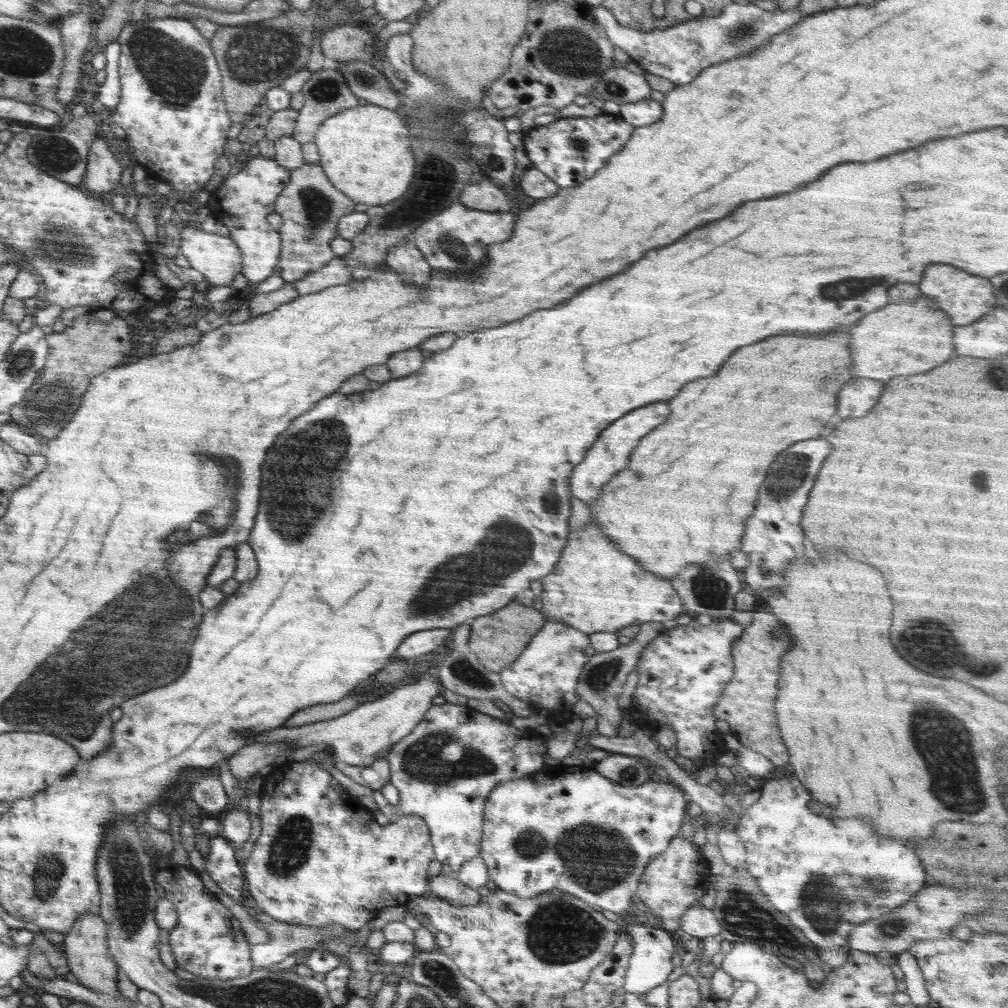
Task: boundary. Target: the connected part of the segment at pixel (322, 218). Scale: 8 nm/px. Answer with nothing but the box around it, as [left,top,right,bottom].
[274,162,356,283]

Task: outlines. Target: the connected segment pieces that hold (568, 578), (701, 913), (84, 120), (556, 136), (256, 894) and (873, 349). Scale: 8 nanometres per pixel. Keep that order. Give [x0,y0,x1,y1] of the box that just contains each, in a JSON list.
[[539,518,686,635],[680,904,722,938],[27,115,98,186],[521,114,635,188],[241,753,435,930],[850,295,954,380]]

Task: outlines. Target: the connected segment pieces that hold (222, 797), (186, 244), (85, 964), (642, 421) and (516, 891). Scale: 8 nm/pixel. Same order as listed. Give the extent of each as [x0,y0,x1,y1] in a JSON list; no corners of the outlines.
[[190,774,226,816],[180,221,242,286],[63,914,127,1000],[570,402,670,504],[481,765,688,995]]

